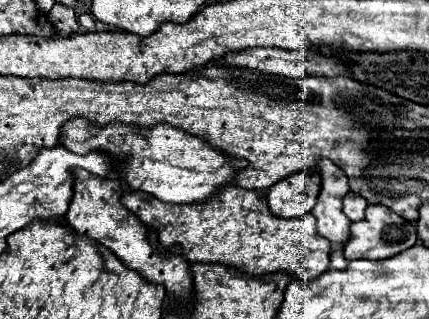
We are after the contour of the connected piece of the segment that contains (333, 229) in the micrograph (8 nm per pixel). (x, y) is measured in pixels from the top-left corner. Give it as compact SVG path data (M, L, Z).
M320 160L320 176L324 180L318 202L312 210L318 224L316 230L320 236L334 244L346 244L350 238L350 220L342 212L342 198L350 192L348 178L342 174L336 164Z

